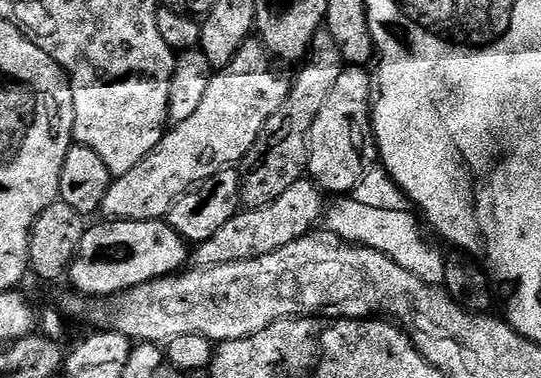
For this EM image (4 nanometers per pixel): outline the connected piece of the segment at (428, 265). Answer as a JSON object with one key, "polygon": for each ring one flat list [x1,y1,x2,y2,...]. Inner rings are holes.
{"polygon":[[337,198,328,205,323,216,323,224,338,240,345,240,348,244,361,244,364,248,377,250,391,258,415,278,428,284,438,286,445,283,445,256,436,248,436,243,428,244,421,237,417,229,419,220,412,211,400,213,398,211,378,210,374,207,363,206,351,198],[414,216,414,217,413,217]]}

